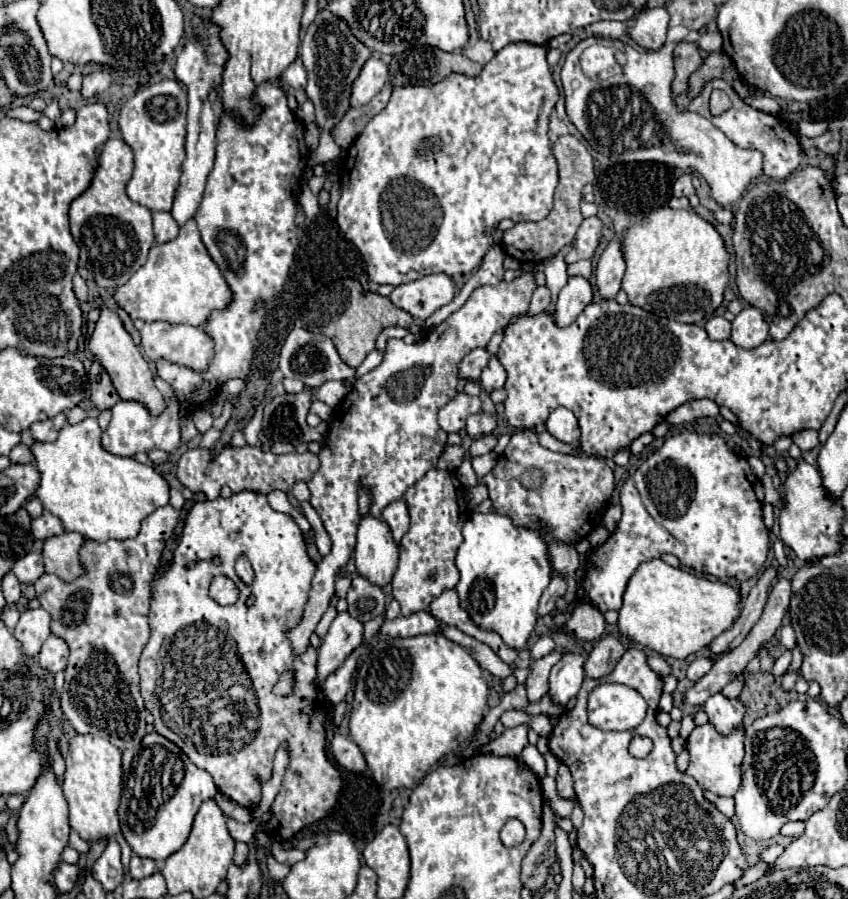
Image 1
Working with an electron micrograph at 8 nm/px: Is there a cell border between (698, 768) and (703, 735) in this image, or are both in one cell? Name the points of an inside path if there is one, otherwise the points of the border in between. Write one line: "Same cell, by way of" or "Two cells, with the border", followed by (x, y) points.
Same cell, by way of (704, 751)

